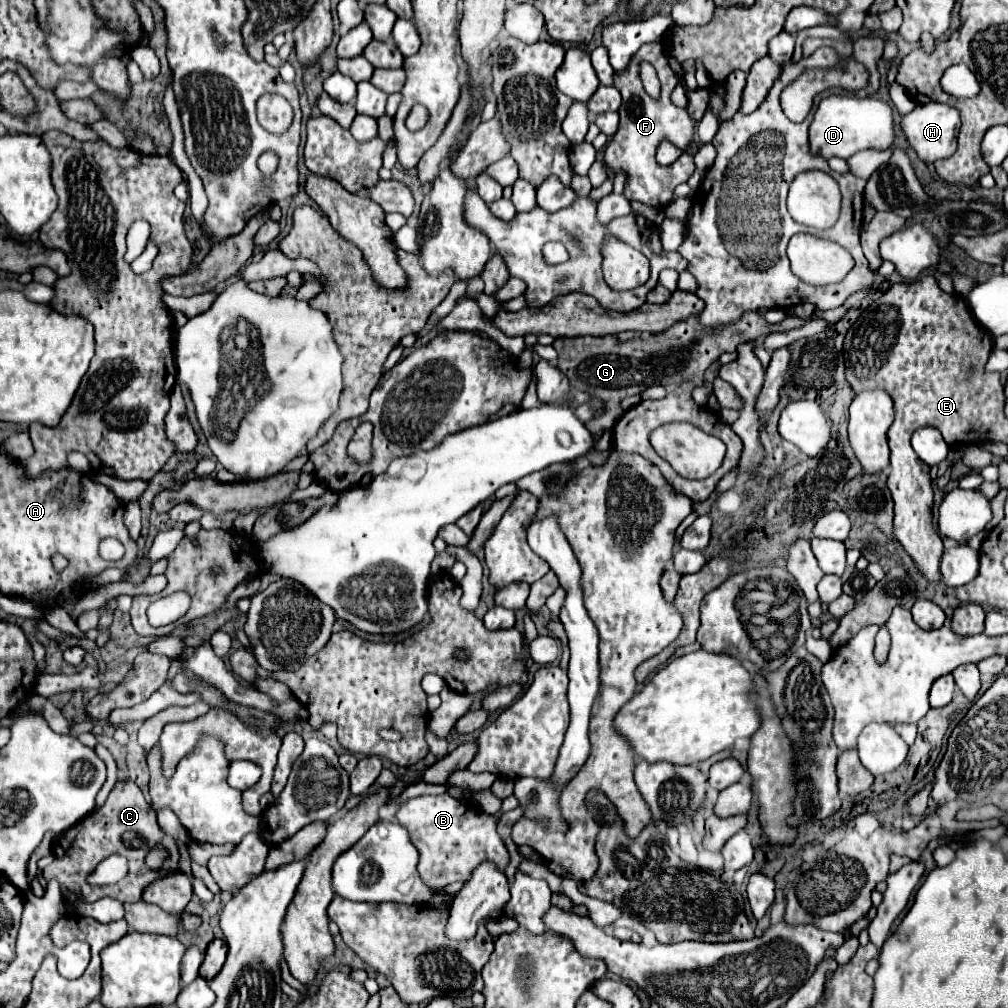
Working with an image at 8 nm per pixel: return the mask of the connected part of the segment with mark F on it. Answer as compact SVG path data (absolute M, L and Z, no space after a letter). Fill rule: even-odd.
M657 41L643 45L631 57L627 69L623 73L615 73L615 87L623 95L623 105L619 109L621 123L619 123L619 131L609 141L607 151L605 151L607 157L603 157L603 159L605 159L607 167L613 173L623 171L627 175L627 183L625 183L625 191L623 191L623 195L627 199L635 199L635 201L647 203L647 205L651 205L655 209L667 207L673 189L679 183L685 183L695 171L693 157L685 155L685 153L681 153L667 167L659 165L657 159L655 159L655 153L657 153L657 147L659 147L661 141L669 141L677 149L683 151L689 145L689 141L693 139L693 135L695 135L695 127L697 125L691 119L691 115L687 113L687 109L679 109L679 107L675 107L671 103L669 95L671 95L671 91L675 89L677 83L679 83L679 79L677 79L675 71L667 63L667 57L663 53L663 45L657 43ZM641 57L653 57L653 67L657 69L657 75L659 75L659 81L661 81L661 97L659 97L659 101L653 101L645 93L645 89L641 85L641 79L639 79L639 61L641 61Z

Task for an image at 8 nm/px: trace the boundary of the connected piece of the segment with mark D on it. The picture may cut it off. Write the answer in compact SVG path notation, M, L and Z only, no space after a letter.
M829 95L821 99L813 123L809 127L811 153L829 161L831 157L849 159L861 149L889 149L893 145L893 117L891 107L875 97L849 97L849 95Z

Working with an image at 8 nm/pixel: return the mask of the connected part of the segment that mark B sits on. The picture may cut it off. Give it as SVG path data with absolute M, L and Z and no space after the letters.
M449 793L409 799L399 807L397 819L399 825L407 829L411 843L419 851L417 869L423 877L423 883L433 889L441 889L453 881L467 881L467 877L471 877L471 869L485 859L499 865L499 869L505 869L509 863L509 853L495 831L497 819L481 813L479 809L471 809Z

